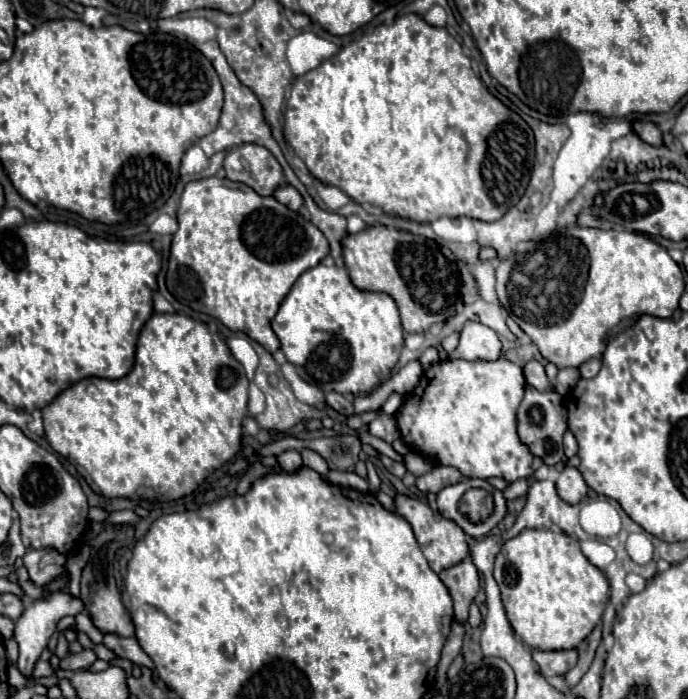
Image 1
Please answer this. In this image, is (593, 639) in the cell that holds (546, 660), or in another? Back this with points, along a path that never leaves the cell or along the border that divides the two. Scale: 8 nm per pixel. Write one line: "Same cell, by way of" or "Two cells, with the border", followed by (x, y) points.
Two cells, with the border (563, 678), (565, 674), (569, 673), (570, 669), (573, 669), (576, 666), (576, 663), (578, 662), (579, 653), (577, 648)

